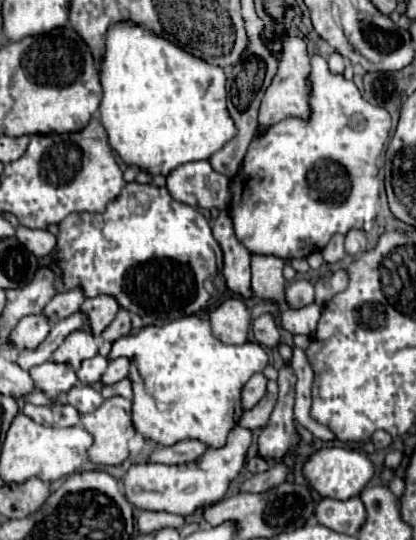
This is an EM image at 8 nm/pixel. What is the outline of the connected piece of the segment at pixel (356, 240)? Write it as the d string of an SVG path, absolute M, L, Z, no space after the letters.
M352 229L352 231L346 233L346 251L348 251L350 255L360 253L364 245L366 245L366 235L364 235L364 231Z

